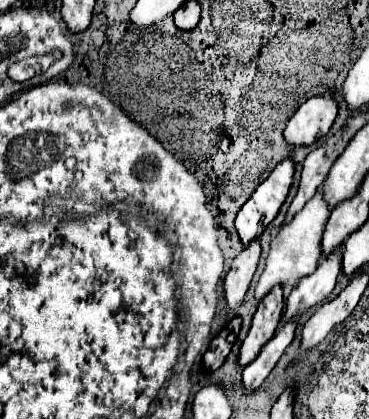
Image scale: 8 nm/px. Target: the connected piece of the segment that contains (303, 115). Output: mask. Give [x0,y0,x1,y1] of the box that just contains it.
[283,92,339,146]

